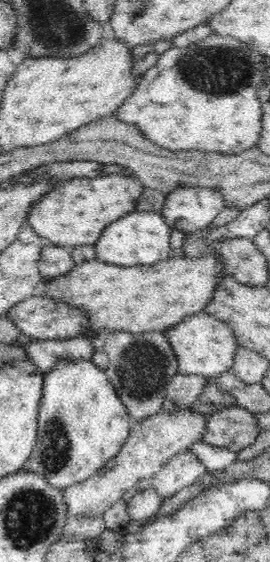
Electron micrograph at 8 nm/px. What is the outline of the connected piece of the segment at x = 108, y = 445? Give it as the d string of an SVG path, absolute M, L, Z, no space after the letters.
M59 359L53 369L43 375L38 437L25 469L35 472L51 486L64 491L96 477L97 471L120 453L121 447L124 447L129 438L132 425L129 410L115 392L115 386L109 381L105 370L93 364L91 359Z

